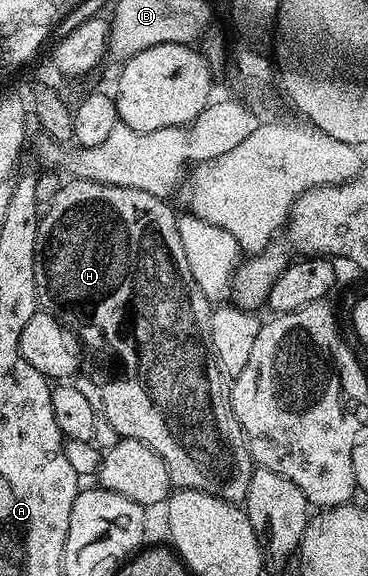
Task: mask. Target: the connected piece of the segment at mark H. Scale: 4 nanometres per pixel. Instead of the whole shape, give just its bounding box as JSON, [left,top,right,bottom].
[35,179,253,505]

